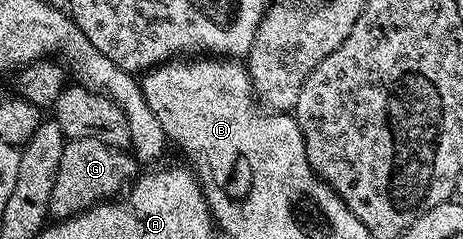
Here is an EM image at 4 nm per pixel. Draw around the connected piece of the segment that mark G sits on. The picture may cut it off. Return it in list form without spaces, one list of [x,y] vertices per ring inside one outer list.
[[[91,137],[68,140],[63,158],[59,161],[55,185],[51,189],[49,214],[57,221],[70,219],[72,215],[80,215],[98,203],[112,200],[132,184],[138,171],[138,160],[128,150],[112,147]]]

